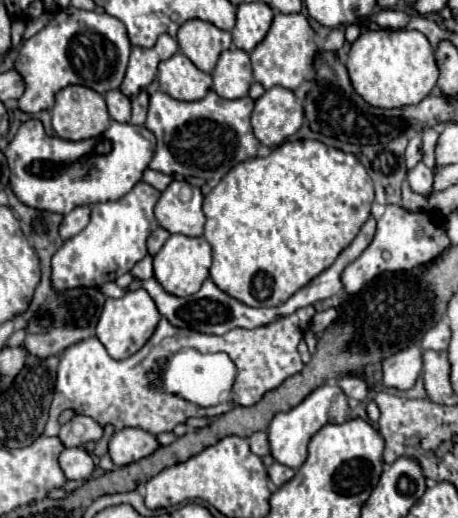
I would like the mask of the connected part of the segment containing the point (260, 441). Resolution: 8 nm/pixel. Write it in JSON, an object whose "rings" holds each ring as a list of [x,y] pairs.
{"rings":[[[255,432],[247,440],[249,440],[249,446],[251,446],[253,454],[257,454],[257,456],[269,454],[269,442],[267,442],[267,434],[265,432]]]}

